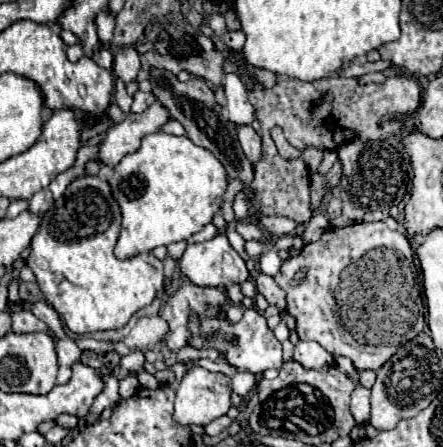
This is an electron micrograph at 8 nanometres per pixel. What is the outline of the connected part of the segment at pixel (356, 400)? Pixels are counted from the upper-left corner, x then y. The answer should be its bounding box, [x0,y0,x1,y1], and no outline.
[350,386,370,422]

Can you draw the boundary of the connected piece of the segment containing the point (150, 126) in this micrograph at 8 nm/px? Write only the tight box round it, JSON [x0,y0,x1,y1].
[98,102,170,166]

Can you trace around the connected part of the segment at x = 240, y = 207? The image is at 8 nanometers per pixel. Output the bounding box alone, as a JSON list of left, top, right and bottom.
[232,192,248,224]

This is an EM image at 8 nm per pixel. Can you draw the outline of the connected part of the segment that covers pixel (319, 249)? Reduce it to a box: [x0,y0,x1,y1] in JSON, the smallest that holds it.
[274,222,424,372]

